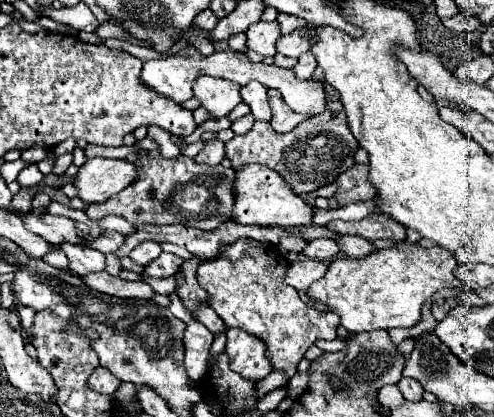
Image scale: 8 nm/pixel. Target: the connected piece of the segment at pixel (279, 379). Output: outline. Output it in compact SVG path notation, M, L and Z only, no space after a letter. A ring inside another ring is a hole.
M272 371L266 379L262 379L262 381L256 383L256 393L258 393L260 397L264 397L266 393L278 389L280 385L286 385L286 381L288 381L288 377L286 377L282 371Z

